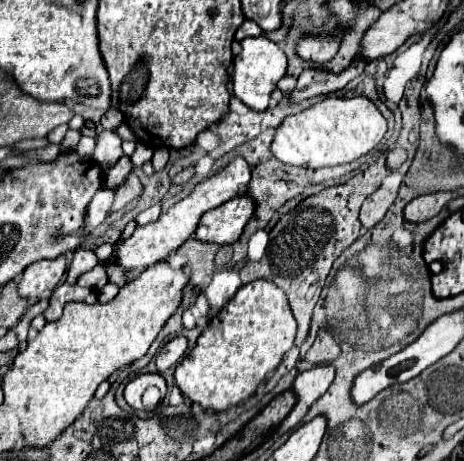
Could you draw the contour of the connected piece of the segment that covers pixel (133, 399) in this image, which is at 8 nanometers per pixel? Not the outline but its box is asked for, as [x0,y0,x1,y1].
[125,373,165,411]

